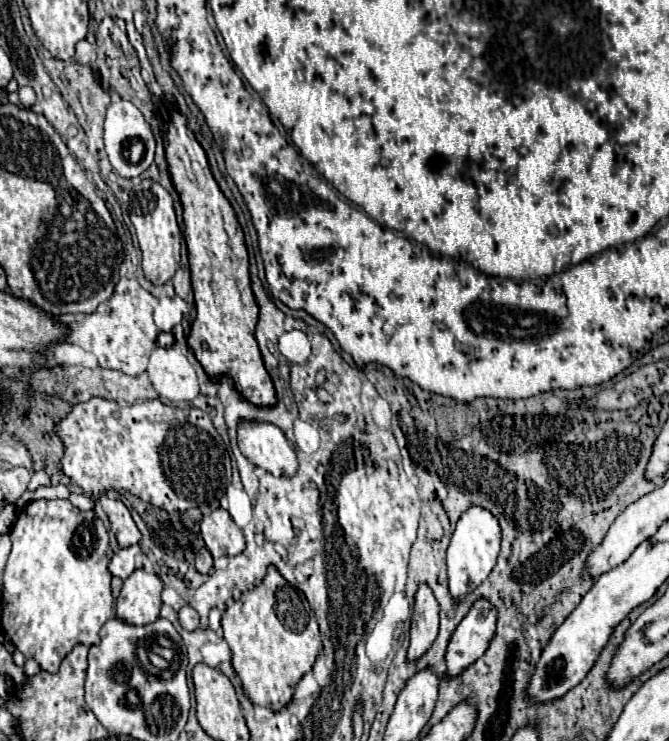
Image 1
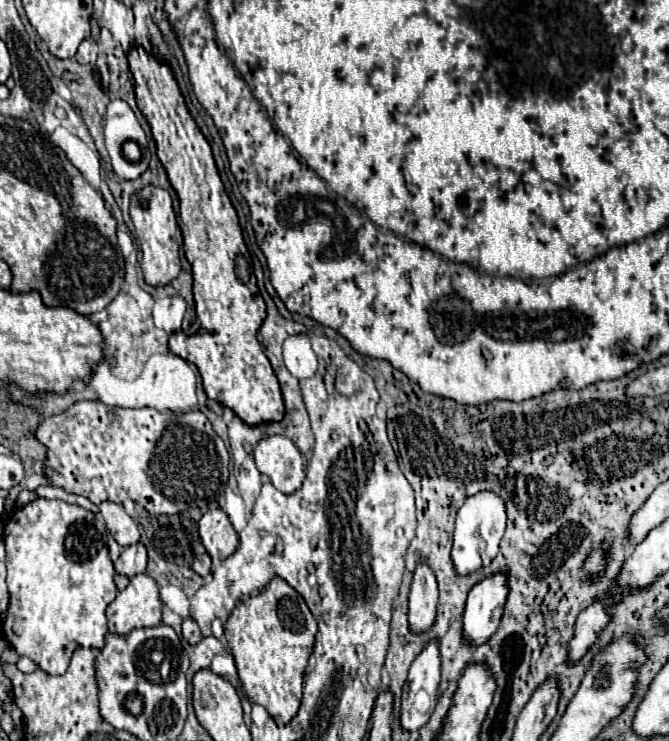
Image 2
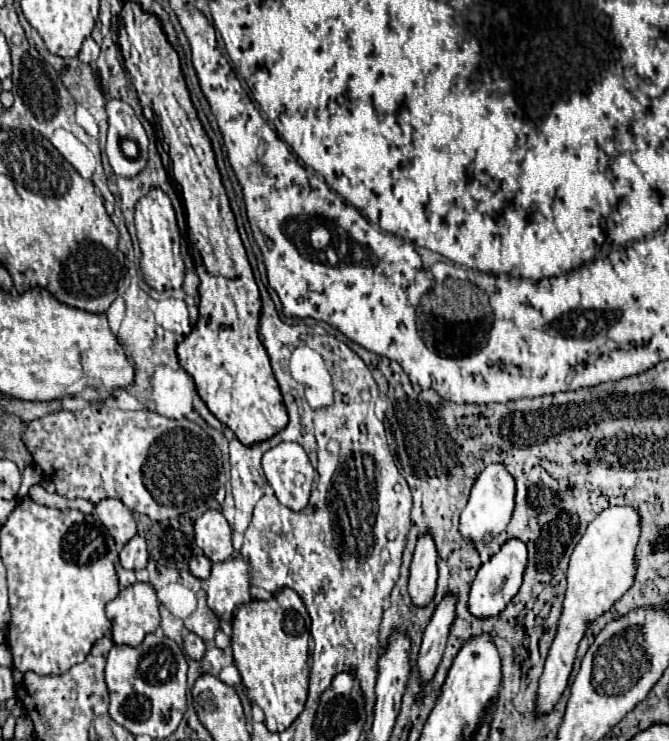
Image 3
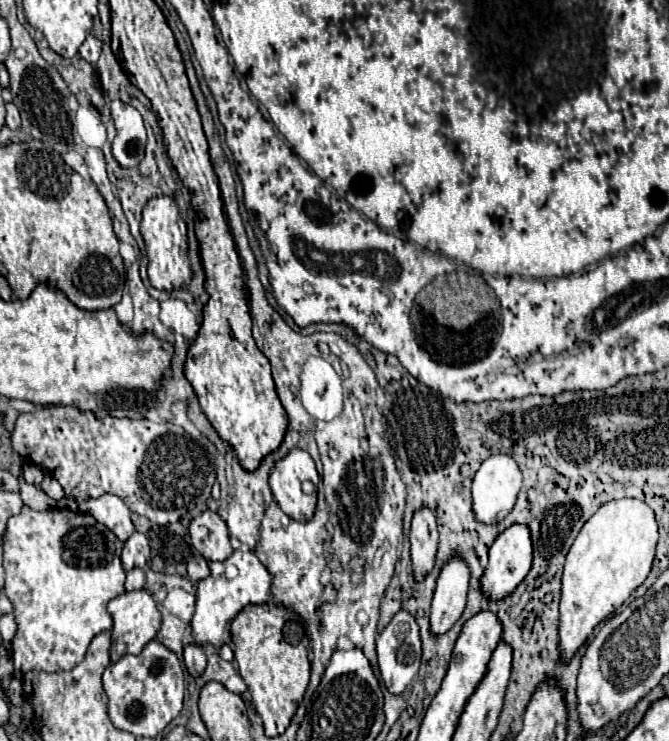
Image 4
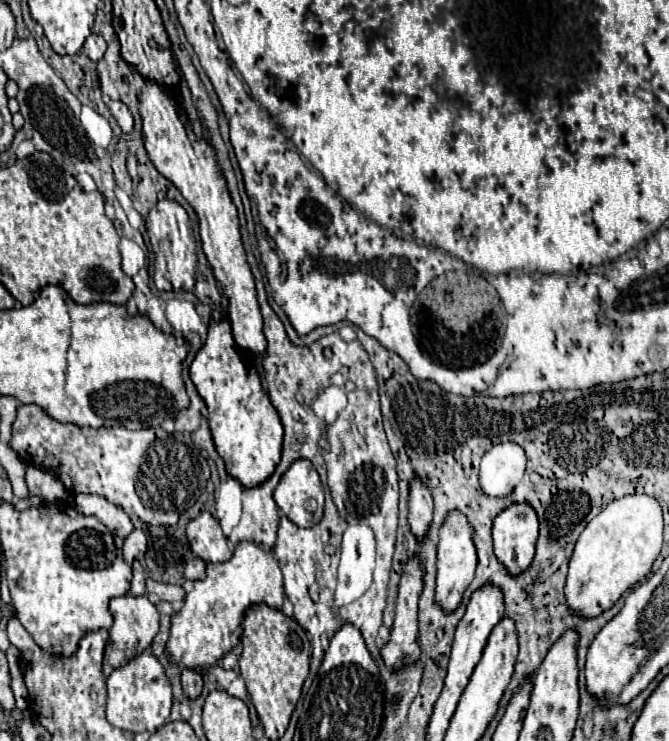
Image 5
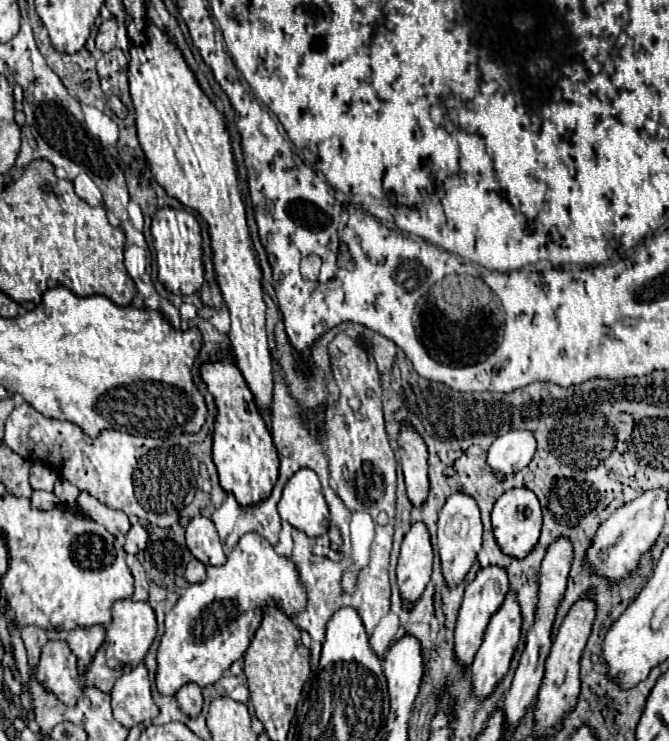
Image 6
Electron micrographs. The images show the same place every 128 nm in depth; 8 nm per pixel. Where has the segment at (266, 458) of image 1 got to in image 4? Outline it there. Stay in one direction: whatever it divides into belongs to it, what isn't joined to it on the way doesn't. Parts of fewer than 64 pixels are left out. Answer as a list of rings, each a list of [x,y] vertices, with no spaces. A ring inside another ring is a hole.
[[[294,448],[284,460],[276,462],[270,472],[270,488],[278,506],[294,520],[308,522],[314,518],[320,476],[308,452]],[[310,482],[314,490],[308,494],[304,484]]]

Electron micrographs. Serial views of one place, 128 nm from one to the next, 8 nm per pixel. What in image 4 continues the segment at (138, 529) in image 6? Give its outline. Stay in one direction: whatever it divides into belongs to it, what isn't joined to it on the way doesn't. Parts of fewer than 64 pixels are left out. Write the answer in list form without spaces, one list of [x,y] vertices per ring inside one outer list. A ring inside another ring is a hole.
[[[134,532],[126,542],[124,542],[124,550],[122,550],[122,566],[126,570],[138,566],[144,568],[146,562],[150,560],[150,546],[148,546],[148,538],[142,532]]]

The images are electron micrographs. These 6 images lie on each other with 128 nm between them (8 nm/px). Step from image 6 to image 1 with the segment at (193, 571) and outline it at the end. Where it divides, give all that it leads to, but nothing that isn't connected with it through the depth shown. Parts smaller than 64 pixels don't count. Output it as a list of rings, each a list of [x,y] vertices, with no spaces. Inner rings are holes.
[[[202,548],[198,554],[196,554],[196,570],[200,574],[210,574],[212,570],[212,556],[206,548]]]

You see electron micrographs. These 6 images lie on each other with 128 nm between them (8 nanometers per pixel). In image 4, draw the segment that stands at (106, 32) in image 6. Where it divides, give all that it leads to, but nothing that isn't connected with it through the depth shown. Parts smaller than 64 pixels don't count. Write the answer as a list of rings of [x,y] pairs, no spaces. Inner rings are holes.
[[[88,36],[86,40],[84,40],[84,44],[80,46],[80,56],[84,58],[84,60],[88,60],[92,66],[98,62],[98,56],[100,56],[100,50],[102,50],[102,42],[96,38],[96,36]]]

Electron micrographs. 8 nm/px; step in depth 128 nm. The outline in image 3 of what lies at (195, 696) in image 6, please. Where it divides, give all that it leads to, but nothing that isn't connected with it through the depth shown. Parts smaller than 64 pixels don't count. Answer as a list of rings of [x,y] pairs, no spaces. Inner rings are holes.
[[[184,632],[184,650],[192,660],[202,660],[206,654],[204,640],[192,632]]]

